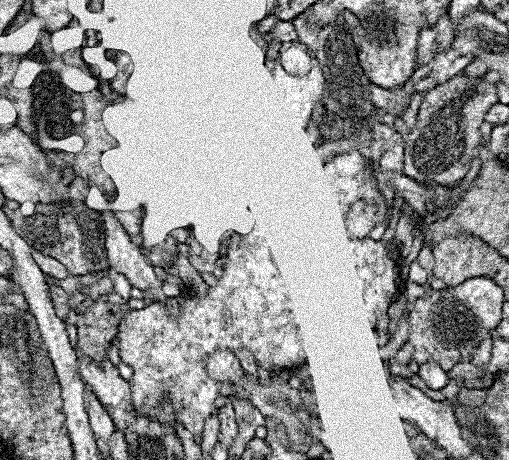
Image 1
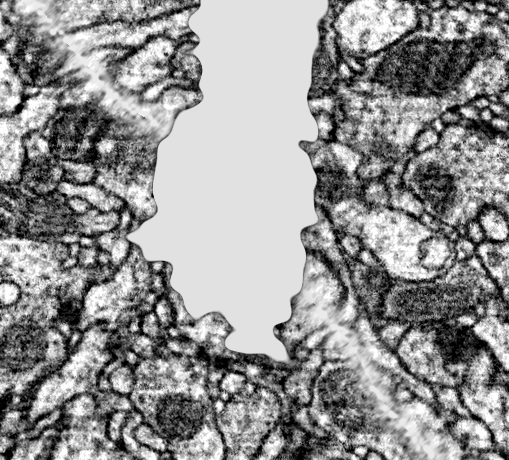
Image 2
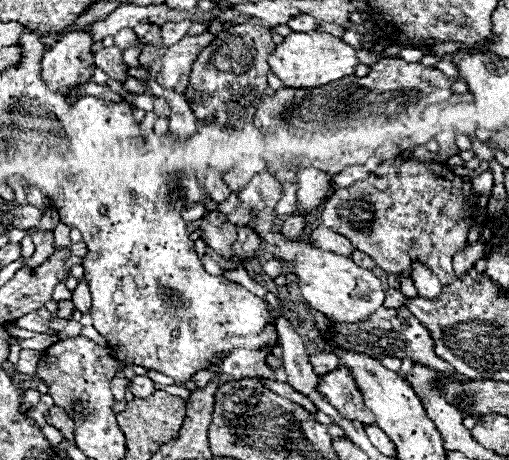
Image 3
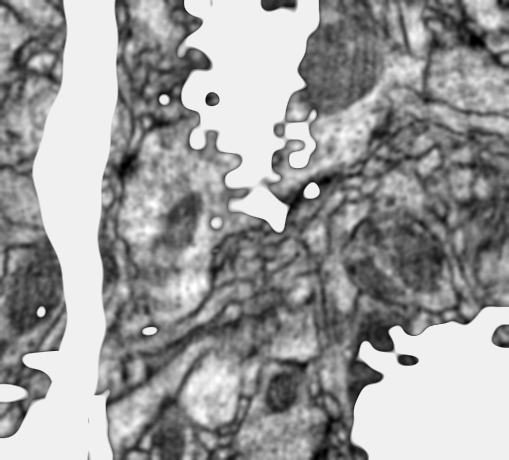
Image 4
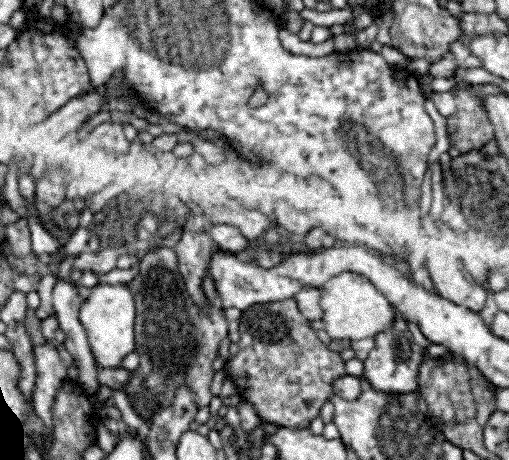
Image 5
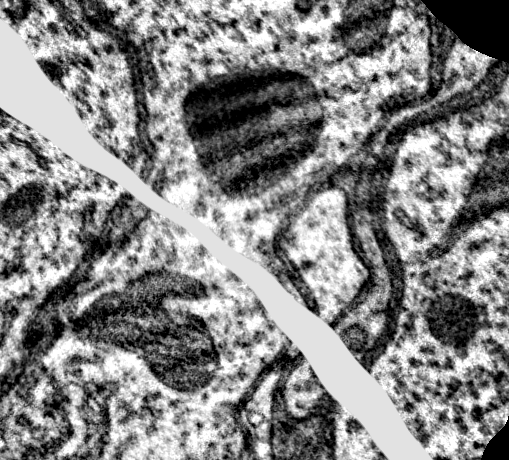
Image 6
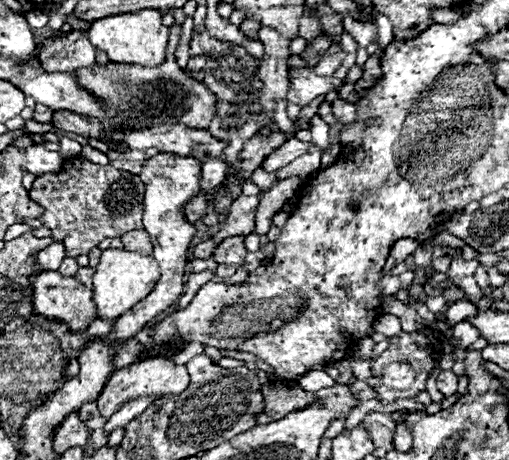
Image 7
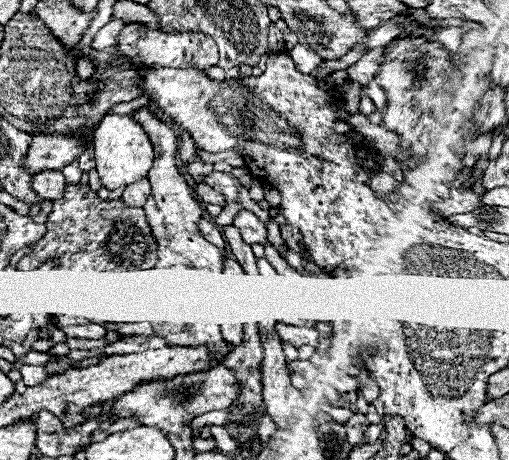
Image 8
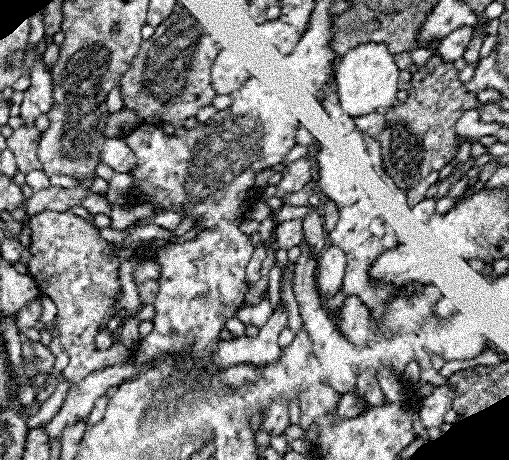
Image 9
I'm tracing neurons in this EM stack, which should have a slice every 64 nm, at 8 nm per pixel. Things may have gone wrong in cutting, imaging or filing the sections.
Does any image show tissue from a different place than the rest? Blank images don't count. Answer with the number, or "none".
6

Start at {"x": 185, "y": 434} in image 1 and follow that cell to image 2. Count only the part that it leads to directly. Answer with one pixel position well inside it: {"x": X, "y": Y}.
{"x": 84, "y": 173}

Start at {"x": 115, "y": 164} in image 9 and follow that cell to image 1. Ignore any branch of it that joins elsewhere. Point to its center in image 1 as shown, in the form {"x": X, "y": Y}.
{"x": 418, "y": 274}

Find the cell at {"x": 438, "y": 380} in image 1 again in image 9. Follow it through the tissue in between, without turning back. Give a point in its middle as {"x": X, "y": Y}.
{"x": 10, "y": 249}

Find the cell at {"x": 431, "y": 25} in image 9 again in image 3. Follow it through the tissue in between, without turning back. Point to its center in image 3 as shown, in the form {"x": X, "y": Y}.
{"x": 398, "y": 334}

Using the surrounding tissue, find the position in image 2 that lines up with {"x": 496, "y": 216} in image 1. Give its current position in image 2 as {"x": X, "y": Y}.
{"x": 278, "y": 459}

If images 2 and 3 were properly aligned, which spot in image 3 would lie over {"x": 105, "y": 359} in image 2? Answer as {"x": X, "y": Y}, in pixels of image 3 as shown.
{"x": 19, "y": 340}

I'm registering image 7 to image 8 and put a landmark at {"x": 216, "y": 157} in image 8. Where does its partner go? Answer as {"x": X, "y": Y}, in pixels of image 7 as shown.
{"x": 219, "y": 280}

